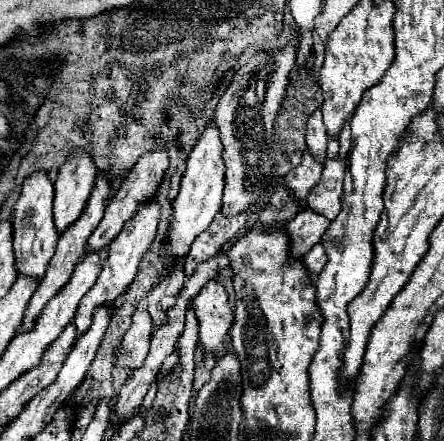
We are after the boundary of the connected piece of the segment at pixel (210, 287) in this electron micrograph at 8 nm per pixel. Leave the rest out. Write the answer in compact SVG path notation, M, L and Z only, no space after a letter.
M208 281L194 297L194 313L200 325L198 349L202 355L212 355L214 359L224 357L228 353L226 343L230 339L230 329L234 323L224 287L216 281Z

